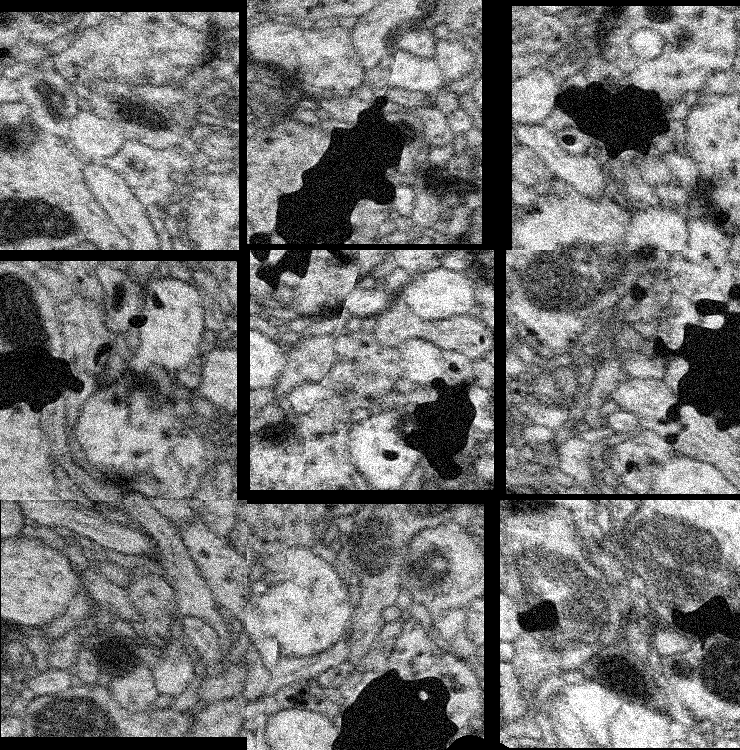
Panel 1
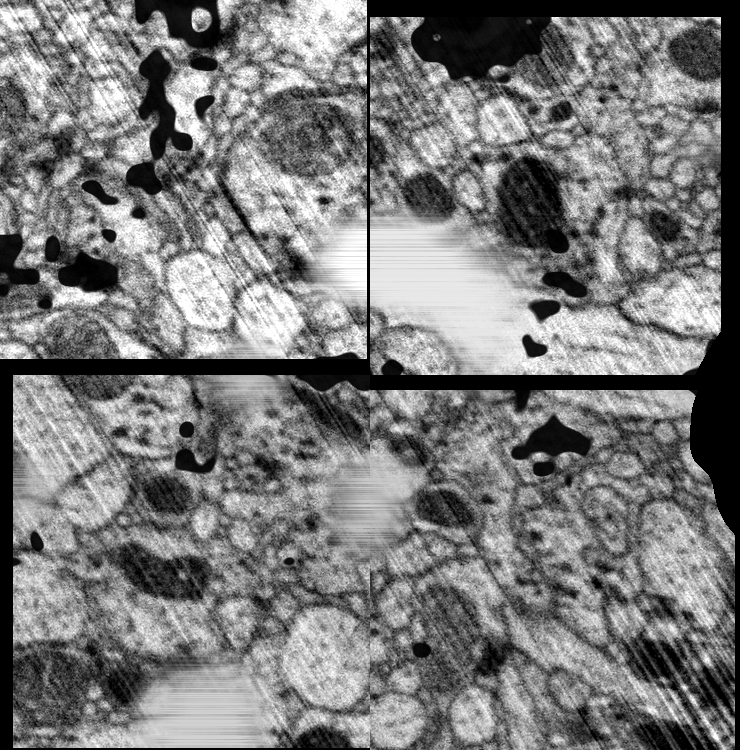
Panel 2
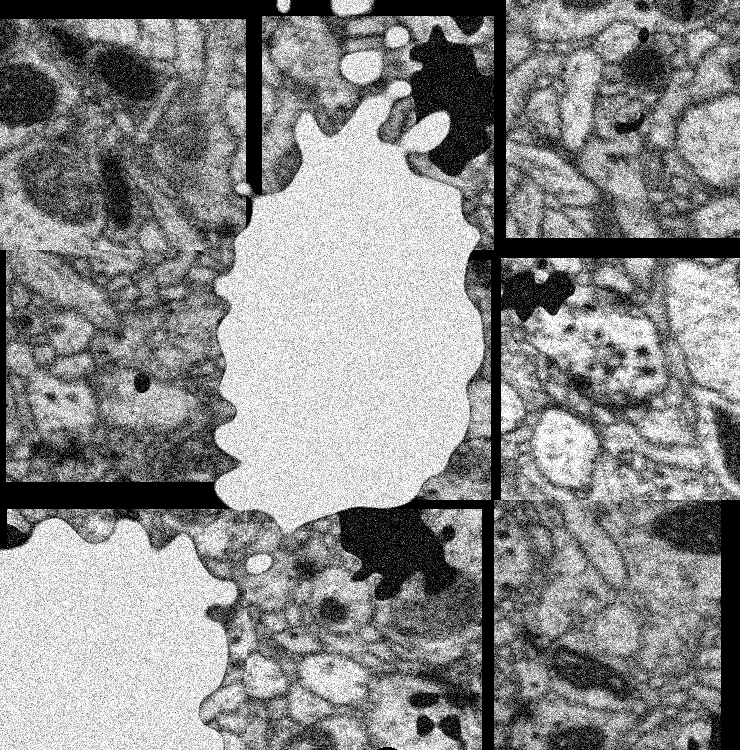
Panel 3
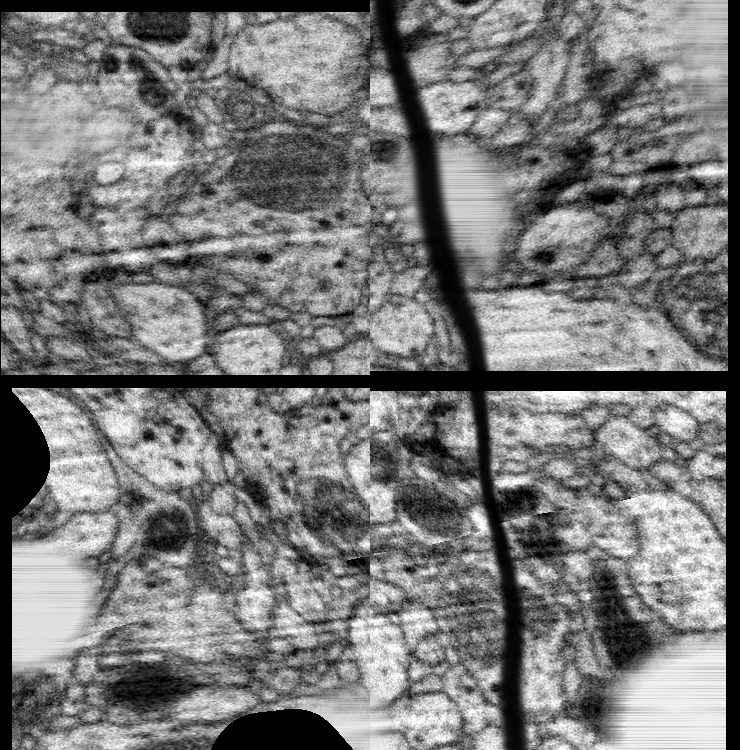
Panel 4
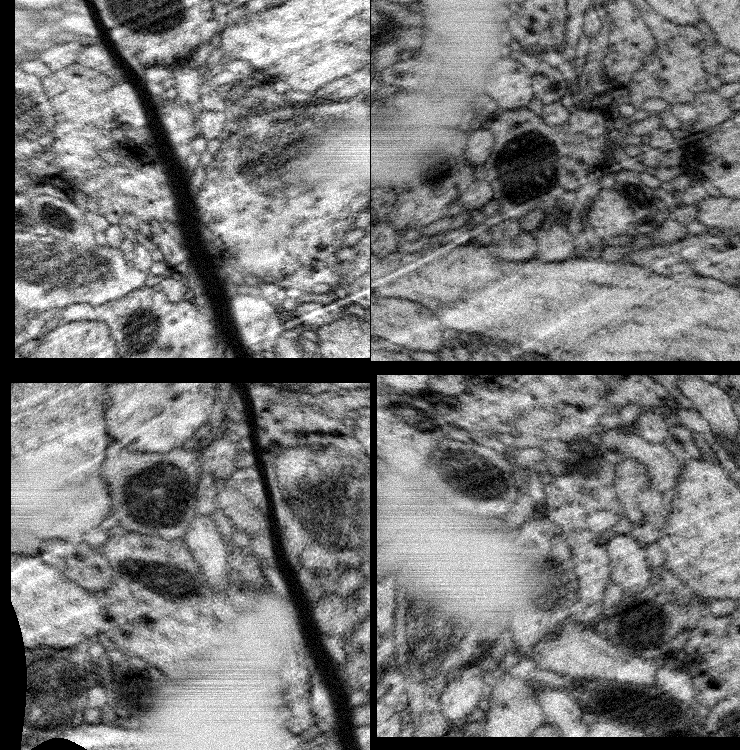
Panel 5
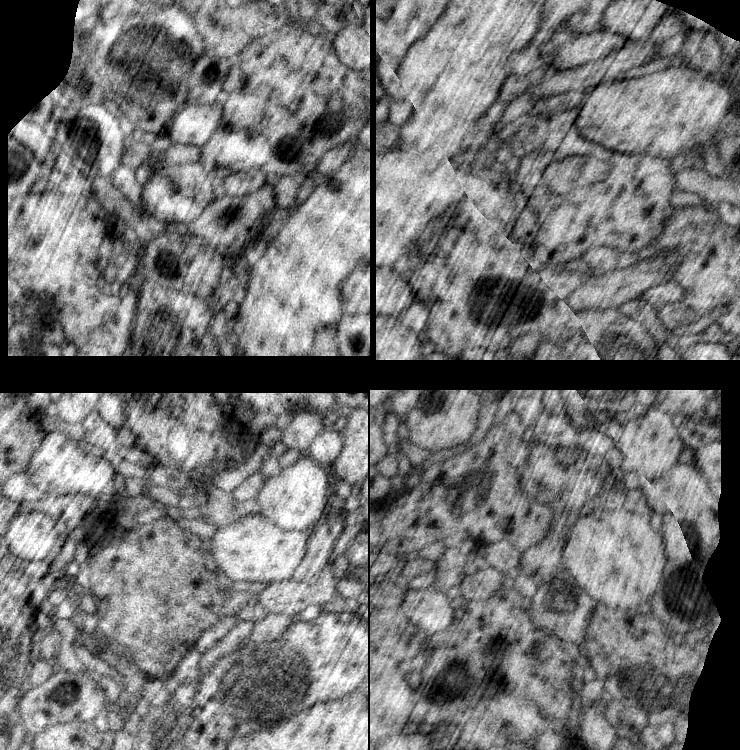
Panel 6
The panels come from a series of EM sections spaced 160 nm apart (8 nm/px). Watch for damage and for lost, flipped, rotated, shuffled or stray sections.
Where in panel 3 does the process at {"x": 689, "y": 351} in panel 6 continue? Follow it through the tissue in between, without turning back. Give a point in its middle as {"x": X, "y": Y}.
{"x": 241, "y": 104}

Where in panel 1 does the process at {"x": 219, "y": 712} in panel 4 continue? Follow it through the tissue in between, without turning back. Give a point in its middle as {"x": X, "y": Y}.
{"x": 134, "y": 693}

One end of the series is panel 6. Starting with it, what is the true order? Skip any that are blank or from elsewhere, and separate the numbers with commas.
6, 2, 5, 4, 3, 1

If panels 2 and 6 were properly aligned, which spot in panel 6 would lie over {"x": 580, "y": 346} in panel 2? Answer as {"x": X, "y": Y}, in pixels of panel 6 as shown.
{"x": 413, "y": 152}

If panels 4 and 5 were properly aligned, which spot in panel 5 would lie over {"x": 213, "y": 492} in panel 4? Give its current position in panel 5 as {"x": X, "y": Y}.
{"x": 208, "y": 451}

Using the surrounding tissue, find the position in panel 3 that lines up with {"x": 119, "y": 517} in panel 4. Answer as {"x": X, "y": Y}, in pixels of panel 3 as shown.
{"x": 658, "y": 264}

